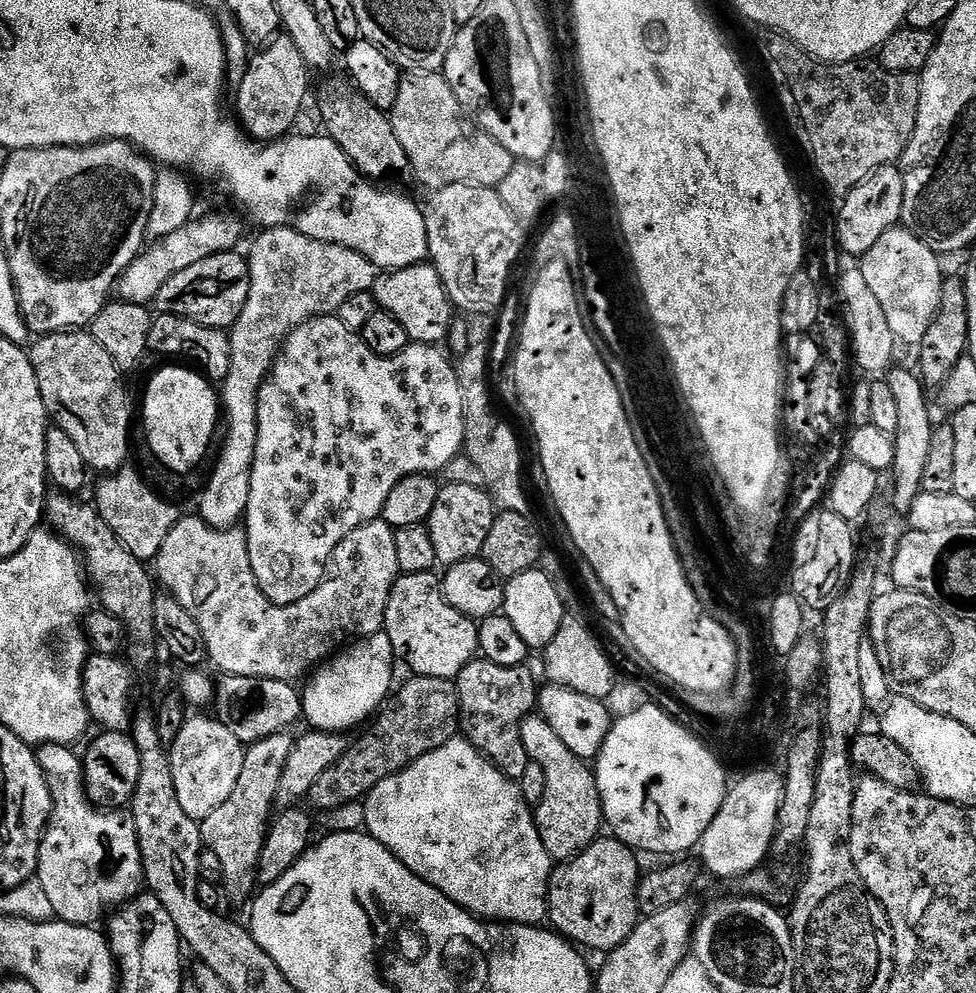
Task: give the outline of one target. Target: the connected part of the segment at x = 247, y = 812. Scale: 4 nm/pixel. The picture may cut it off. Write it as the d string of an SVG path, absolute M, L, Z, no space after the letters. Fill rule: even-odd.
M287 731L278 732L256 744L247 745L242 774L238 774L238 786L234 786L230 798L226 798L214 814L199 821L205 849L218 854L221 863L223 895L236 904L247 905L258 888L257 868L274 819L272 807L281 795L280 783L294 743L293 737L288 735Z

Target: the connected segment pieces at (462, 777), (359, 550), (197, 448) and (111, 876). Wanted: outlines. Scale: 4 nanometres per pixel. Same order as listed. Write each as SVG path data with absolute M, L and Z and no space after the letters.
M457 738L446 742L446 746L438 746L438 750L430 750L430 754L422 754L422 758L418 758L398 774L378 782L378 786L374 786L363 801L365 824L363 827L366 829L367 835L373 836L379 844L386 846L409 870L421 876L426 883L432 884L442 894L446 894L469 912L474 912L477 916L487 918L492 922L540 926L548 920L548 883L552 877L554 861L546 850L546 846L542 846L542 838L534 819L533 809L530 804L528 808L527 802L524 801L524 792L520 787L521 785L517 781L511 780L501 768L497 768L469 740Z
M192 514L185 520L184 517L177 519L170 534L166 534L166 542L162 542L162 550L154 561L154 576L159 587L198 622L206 638L208 660L216 663L221 673L296 682L299 676L307 677L314 666L329 659L345 642L374 636L383 629L390 590L402 575L395 531L382 518L371 520L346 534L340 544L339 560L340 573L337 576L329 575L306 598L293 604L275 604L266 598L266 594L262 594L254 578L247 535L239 527L229 530L212 528L199 515Z
M188 368L162 369L149 382L148 389L144 392L144 432L148 435L148 444L167 471L185 474L191 473L191 468L196 468L203 462L204 455L212 444L212 435L216 432L216 415L221 415L222 412L217 389L199 371Z
M41 744L35 749L36 760L42 766L52 795L52 817L48 820L44 840L40 843L35 879L42 886L42 890L46 890L50 902L54 902L56 916L61 921L92 926L97 923L95 920L103 921L110 909L123 905L129 898L137 895L144 880L144 863L140 857L134 818L131 814L116 810L111 813L112 824L108 824L109 813L94 807L84 794L82 760L72 751L67 744Z

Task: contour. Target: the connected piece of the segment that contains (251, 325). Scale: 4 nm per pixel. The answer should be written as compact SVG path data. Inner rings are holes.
M265 227L246 259L250 266L250 298L238 318L240 348L279 345L298 324L313 316L339 313L352 295L371 293L378 269L346 246L316 241L293 227Z

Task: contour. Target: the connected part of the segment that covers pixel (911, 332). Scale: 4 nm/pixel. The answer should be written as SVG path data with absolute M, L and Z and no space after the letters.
M897 226L874 242L872 249L859 261L858 267L866 278L866 286L874 290L874 298L882 302L886 322L890 322L890 330L896 335L897 341L901 345L923 345L926 330L940 304L940 256L915 232Z

